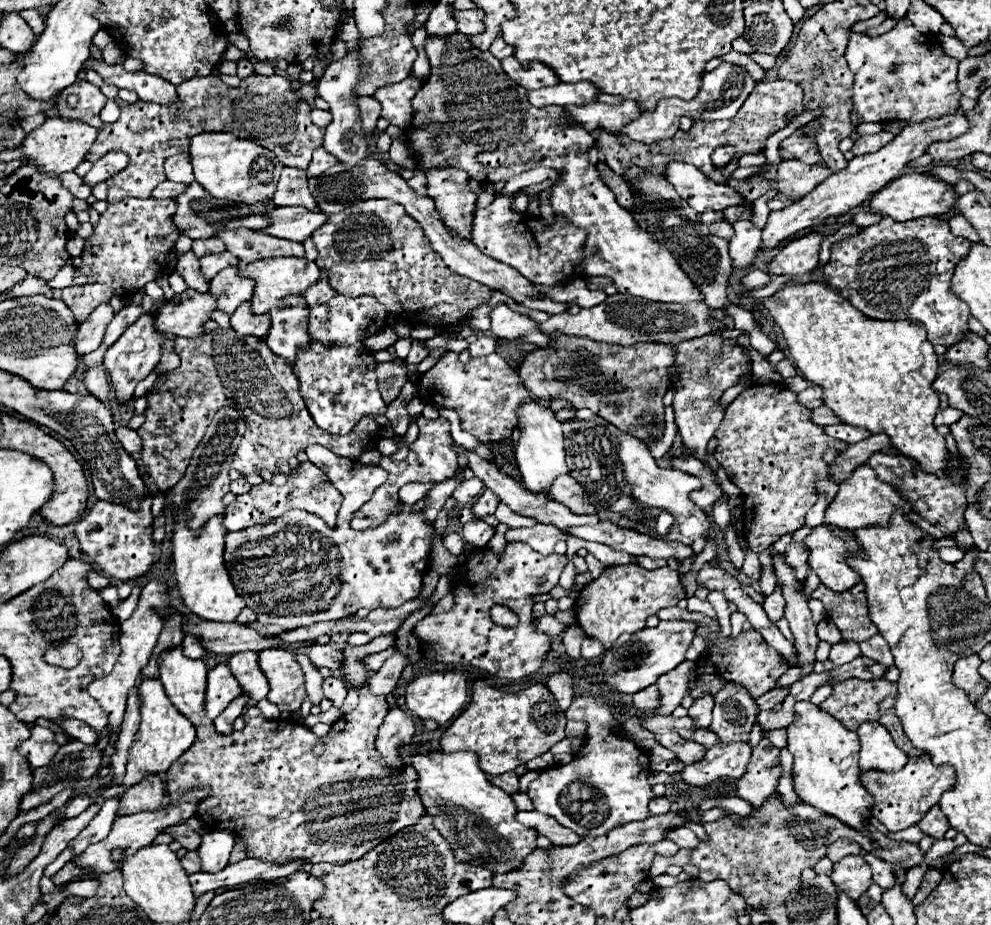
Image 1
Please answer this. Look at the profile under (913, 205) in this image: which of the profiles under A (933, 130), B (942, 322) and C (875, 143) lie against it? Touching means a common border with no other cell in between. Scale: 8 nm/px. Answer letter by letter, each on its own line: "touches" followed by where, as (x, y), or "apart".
A: touches (886, 184)
B: touches (909, 219)
C: apart

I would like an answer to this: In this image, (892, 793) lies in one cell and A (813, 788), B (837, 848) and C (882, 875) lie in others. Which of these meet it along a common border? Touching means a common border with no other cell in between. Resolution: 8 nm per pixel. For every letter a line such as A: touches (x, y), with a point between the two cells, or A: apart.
A: touches (867, 792)
B: apart
C: apart

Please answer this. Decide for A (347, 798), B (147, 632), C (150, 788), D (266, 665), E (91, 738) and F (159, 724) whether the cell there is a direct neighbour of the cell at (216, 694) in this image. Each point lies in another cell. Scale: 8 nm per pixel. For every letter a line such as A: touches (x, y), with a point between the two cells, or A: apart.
A: touches (204, 696)
B: apart
C: apart
D: apart
E: apart
F: apart

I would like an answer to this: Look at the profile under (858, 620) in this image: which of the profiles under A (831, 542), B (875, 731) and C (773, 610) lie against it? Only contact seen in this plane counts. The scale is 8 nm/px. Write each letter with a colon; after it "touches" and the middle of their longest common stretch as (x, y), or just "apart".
A: touches (839, 591)
B: apart
C: apart

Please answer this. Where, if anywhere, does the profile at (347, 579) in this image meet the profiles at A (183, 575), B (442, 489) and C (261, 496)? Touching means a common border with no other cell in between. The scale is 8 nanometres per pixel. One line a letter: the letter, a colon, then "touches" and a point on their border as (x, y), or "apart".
A: touches (229, 573)
B: touches (424, 514)
C: touches (303, 509)

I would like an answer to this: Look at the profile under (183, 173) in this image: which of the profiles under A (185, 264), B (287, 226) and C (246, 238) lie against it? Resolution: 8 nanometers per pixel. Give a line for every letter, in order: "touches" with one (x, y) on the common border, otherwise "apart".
A: apart
B: apart
C: apart

